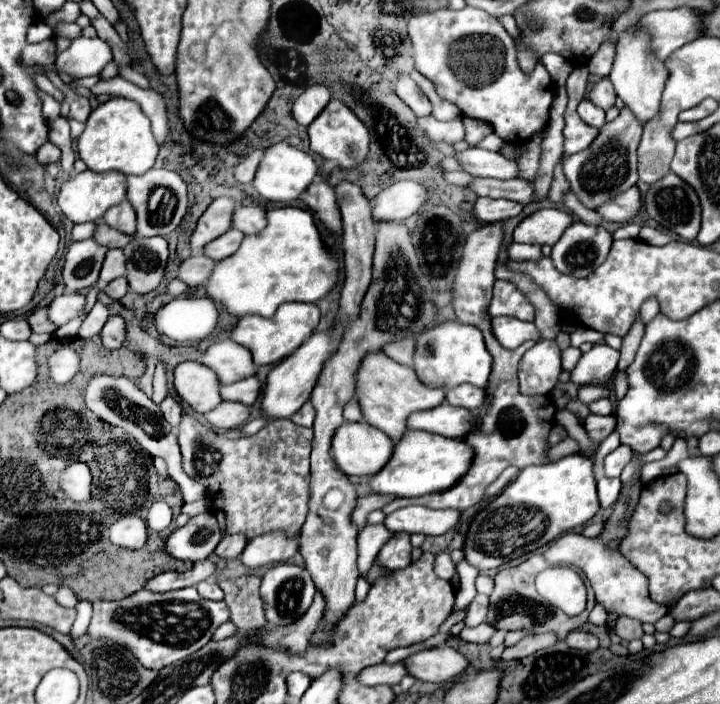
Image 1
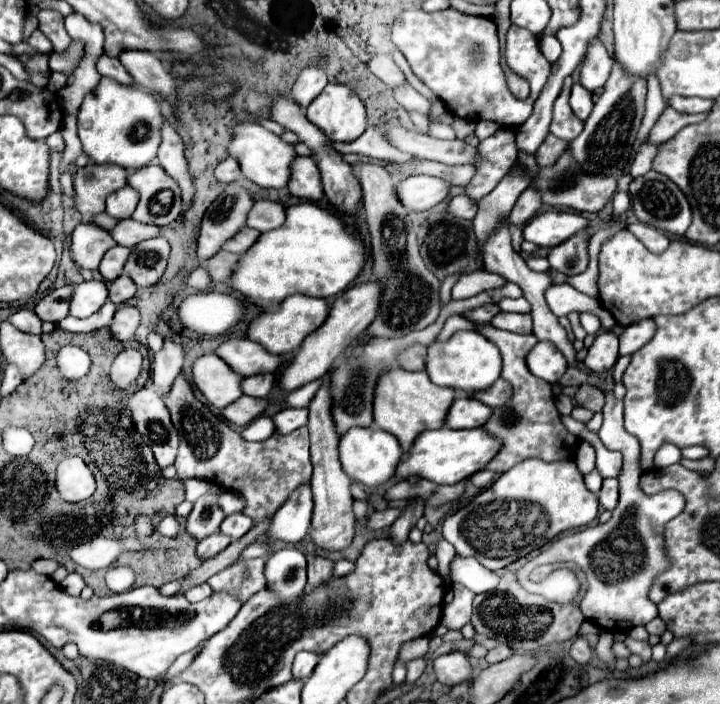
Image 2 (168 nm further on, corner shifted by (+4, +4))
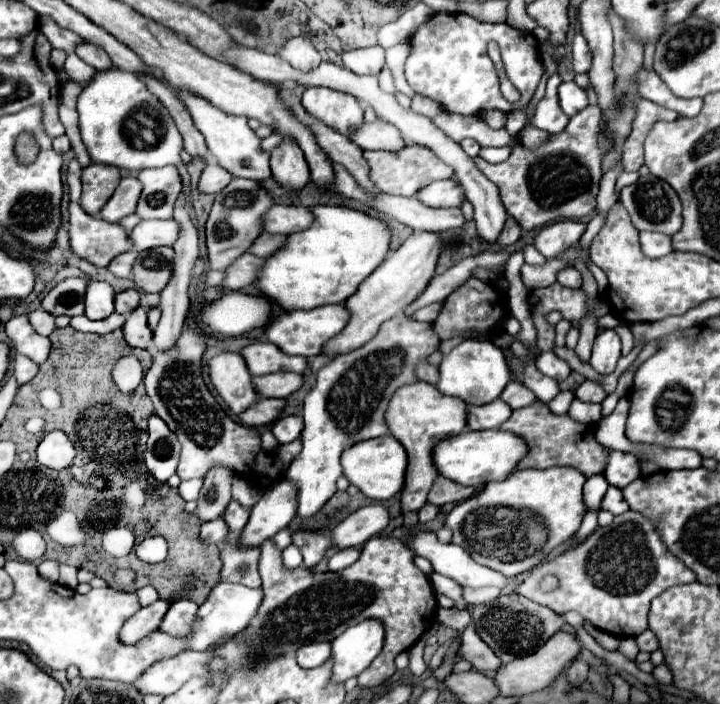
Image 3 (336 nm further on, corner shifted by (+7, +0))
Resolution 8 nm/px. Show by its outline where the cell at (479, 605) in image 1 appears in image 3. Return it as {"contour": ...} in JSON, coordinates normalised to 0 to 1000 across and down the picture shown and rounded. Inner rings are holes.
{"contour":[[[604,811],[596,814],[593,820],[596,820],[596,828],[601,831],[601,839],[604,839],[607,845],[621,845],[621,848],[632,851],[632,862],[635,862],[635,865],[649,862],[643,845],[640,845],[640,831],[635,831],[629,822],[624,822],[624,820],[618,820],[618,817],[610,817],[610,814],[604,814]]]}

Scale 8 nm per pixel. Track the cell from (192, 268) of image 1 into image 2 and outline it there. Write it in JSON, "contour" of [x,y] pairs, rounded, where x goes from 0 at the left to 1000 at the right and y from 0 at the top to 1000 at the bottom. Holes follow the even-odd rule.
{"contour":[[[303,357],[300,362],[294,362],[289,371],[278,374],[278,376],[289,385],[289,391],[297,402],[314,402],[322,391],[322,379],[328,371],[331,371],[331,362],[317,359],[317,357]]]}

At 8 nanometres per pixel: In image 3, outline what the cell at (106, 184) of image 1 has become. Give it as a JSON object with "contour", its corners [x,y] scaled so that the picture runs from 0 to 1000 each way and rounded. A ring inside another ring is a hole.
{"contour":[[[126,232],[115,240],[113,257],[115,257],[113,294],[124,305],[138,305],[143,291],[154,283],[157,271],[163,268],[163,263],[168,257],[168,246],[157,234]]]}

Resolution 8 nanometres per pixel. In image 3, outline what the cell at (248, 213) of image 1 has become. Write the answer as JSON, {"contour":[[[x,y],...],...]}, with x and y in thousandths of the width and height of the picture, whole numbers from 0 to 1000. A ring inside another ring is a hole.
{"contour":[[[379,291],[365,308],[365,325],[374,331],[413,331],[435,317],[435,303],[429,294],[413,291]]]}

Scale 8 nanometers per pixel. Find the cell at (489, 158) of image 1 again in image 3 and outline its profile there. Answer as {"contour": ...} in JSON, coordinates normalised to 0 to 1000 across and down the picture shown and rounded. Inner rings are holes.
{"contour":[[[529,169],[501,175],[501,183],[490,183],[490,195],[485,197],[501,212],[554,212],[563,203],[554,192],[554,183]]]}

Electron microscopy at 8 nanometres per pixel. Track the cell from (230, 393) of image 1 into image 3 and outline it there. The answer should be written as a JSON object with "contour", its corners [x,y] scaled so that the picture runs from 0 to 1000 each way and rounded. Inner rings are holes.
{"contour":[[[376,530],[365,536],[351,536],[354,553],[365,564],[401,564],[404,558],[415,555],[424,544],[424,536],[415,530]]]}

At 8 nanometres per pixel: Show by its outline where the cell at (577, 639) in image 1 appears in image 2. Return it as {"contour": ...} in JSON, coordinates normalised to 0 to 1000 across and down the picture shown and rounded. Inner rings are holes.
{"contour":[[[803,905],[794,919],[792,919],[792,933],[800,939],[800,942],[817,942],[819,933],[822,933],[822,922],[817,916],[817,911],[811,905]]]}

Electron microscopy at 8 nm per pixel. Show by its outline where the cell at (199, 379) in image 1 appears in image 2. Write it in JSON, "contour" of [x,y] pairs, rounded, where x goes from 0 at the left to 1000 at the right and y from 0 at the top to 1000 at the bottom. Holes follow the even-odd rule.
{"contour":[[[297,501],[275,507],[267,518],[267,550],[286,564],[294,581],[311,581],[328,570],[336,561],[333,541],[336,536]]]}

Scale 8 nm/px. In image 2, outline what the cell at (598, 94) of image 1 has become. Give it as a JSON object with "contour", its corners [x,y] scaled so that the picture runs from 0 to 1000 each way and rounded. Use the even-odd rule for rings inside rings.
{"contour":[[[825,55],[817,64],[817,75],[814,75],[814,84],[811,84],[811,92],[806,101],[806,121],[811,126],[817,126],[819,132],[825,132],[844,115],[850,92],[853,92],[853,87],[850,87],[847,75],[842,72],[842,67],[831,55]]]}

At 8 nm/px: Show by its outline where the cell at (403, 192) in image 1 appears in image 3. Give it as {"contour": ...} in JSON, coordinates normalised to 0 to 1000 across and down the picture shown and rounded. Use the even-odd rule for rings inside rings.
{"contour":[[[632,254],[604,257],[579,274],[579,283],[596,294],[640,294],[646,288],[646,268]]]}

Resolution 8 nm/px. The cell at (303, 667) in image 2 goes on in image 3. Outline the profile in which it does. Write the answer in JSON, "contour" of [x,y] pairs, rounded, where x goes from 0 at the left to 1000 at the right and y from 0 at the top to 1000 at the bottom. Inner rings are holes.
{"contour":[[[435,913],[435,916],[421,916],[413,925],[413,939],[421,950],[435,950],[451,942],[460,933],[460,913]]]}

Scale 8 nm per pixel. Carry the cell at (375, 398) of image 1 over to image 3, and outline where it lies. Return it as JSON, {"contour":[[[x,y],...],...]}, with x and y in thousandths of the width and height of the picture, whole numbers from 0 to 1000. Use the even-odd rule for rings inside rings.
{"contour":[[[579,541],[574,547],[563,547],[551,553],[538,581],[538,604],[540,604],[540,615],[563,635],[568,646],[565,683],[563,683],[563,695],[557,697],[560,726],[582,726],[593,712],[593,700],[599,689],[610,678],[599,641],[610,626],[649,612],[649,575],[635,564],[615,561],[604,547]]]}

